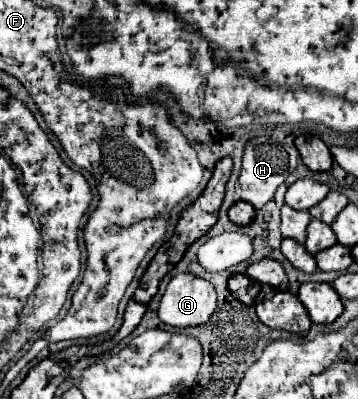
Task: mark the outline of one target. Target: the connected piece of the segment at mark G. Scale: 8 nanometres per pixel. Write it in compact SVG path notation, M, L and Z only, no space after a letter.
M178 274L170 280L158 308L164 324L190 328L202 326L216 310L214 286L194 274Z

